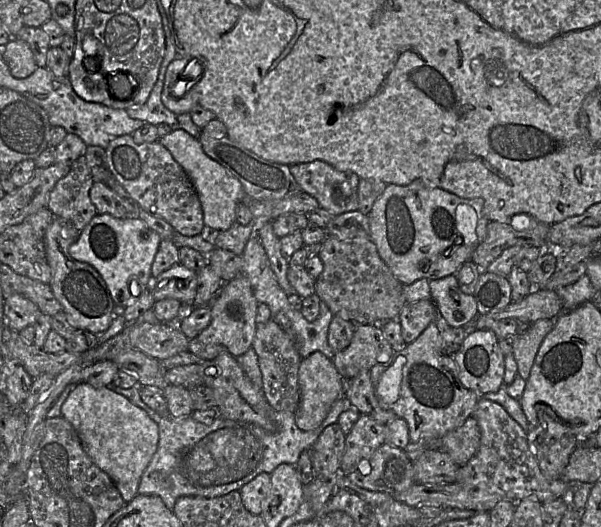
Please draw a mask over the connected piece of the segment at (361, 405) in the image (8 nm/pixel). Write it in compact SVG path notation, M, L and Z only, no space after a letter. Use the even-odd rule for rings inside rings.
M368 369L361 370L356 377L346 380L345 397L349 401L351 408L381 424L388 425L397 418L394 412L380 407L371 382L370 370Z

